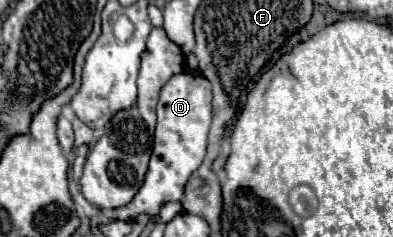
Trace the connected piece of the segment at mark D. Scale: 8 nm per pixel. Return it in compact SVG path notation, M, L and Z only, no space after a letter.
M196 73L174 75L162 87L158 109L156 109L158 121L156 121L156 133L154 133L154 151L150 157L144 183L128 205L124 205L122 209L112 209L112 215L116 219L134 221L138 215L154 217L158 215L164 203L182 199L188 177L200 167L206 155L208 129L210 129L210 119L212 119L210 101L212 101L210 81L206 81L206 77L196 75Z

